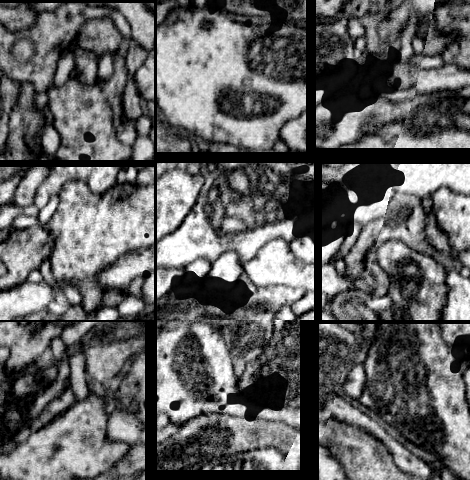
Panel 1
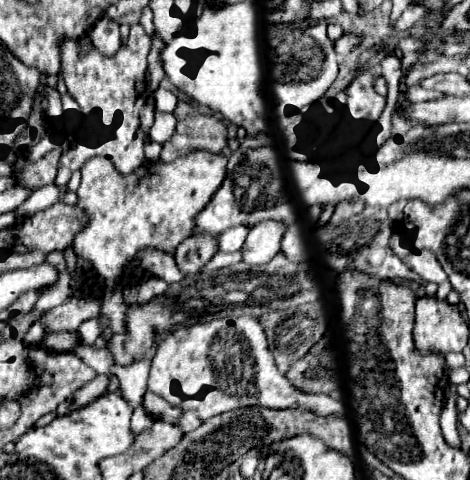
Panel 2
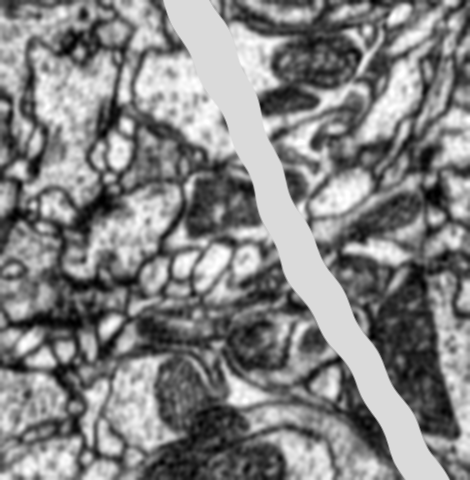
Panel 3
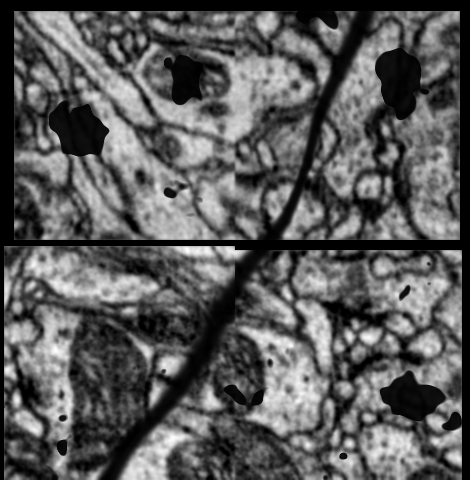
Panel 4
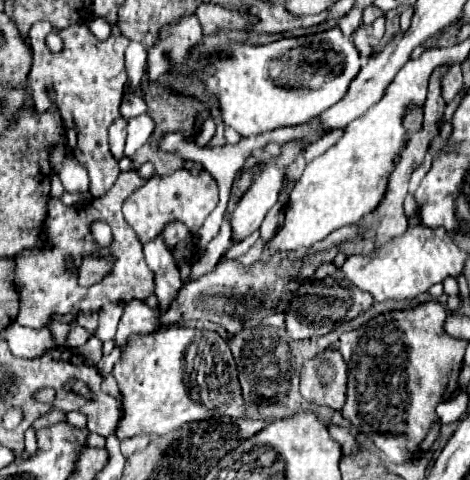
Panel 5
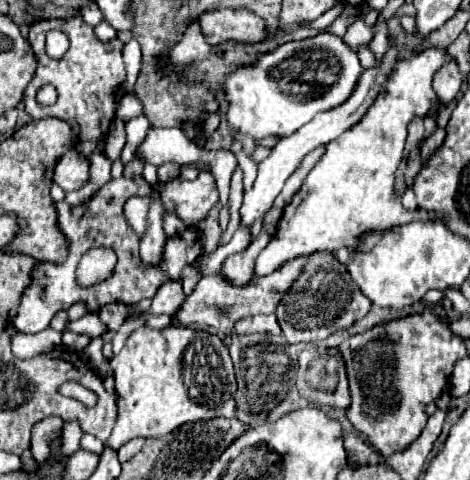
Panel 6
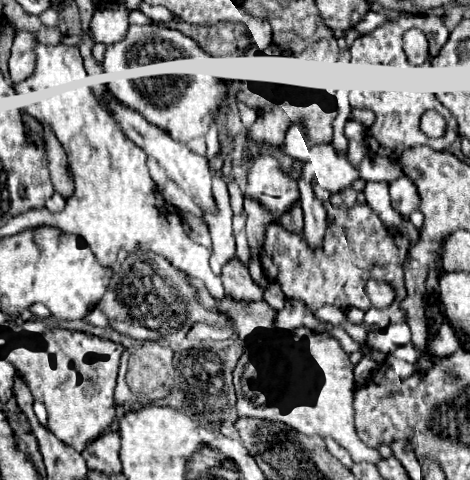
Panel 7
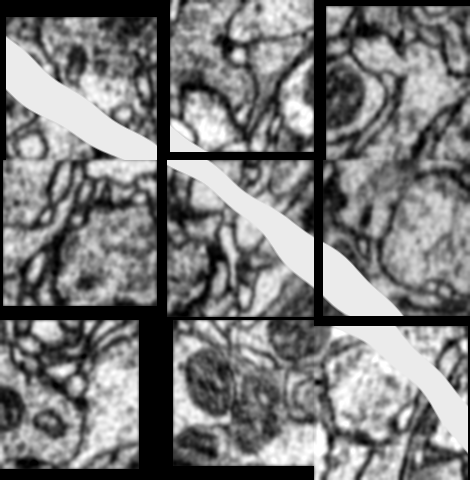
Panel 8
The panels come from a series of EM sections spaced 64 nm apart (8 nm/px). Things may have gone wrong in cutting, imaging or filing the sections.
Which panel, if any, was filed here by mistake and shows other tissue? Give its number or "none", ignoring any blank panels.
none

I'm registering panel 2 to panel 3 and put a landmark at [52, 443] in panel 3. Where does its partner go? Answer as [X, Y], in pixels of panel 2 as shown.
[88, 417]

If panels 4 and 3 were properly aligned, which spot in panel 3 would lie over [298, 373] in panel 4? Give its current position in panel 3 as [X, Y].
[124, 393]

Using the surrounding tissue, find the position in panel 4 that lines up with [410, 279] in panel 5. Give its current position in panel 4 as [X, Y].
[72, 289]

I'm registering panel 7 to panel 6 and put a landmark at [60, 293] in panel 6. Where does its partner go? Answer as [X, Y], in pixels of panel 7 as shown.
[414, 318]

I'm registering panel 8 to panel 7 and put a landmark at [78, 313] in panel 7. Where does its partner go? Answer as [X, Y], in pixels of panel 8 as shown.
[402, 281]

